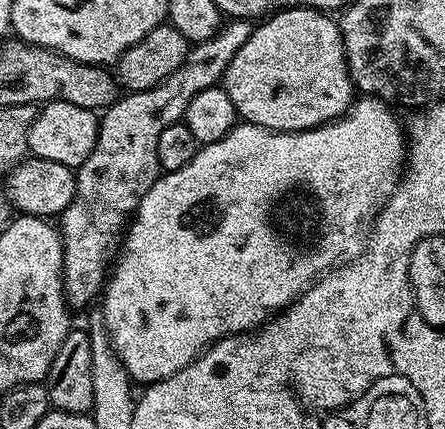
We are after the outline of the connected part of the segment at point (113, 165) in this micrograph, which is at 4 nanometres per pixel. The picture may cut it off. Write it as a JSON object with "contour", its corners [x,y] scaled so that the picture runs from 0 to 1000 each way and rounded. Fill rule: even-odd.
{"contour":[[[524,42],[499,54],[497,63],[479,77],[474,89],[436,100],[416,128],[416,142],[357,200],[319,214],[290,214],[274,221],[256,242],[245,245],[225,263],[218,291],[218,329],[182,389],[171,394],[169,408],[173,431],[160,471],[146,483],[133,506],[133,538],[137,545],[137,571],[142,573],[142,629],[137,646],[146,660],[146,697],[157,720],[191,718],[207,704],[209,695],[229,683],[231,664],[240,653],[240,627],[249,615],[245,587],[261,590],[276,559],[276,543],[292,520],[294,506],[306,494],[321,452],[339,443],[357,403],[364,399],[357,378],[357,312],[375,294],[400,287],[413,273],[420,247],[438,219],[481,203],[503,179],[519,135],[564,89],[571,58],[551,42]]]}

